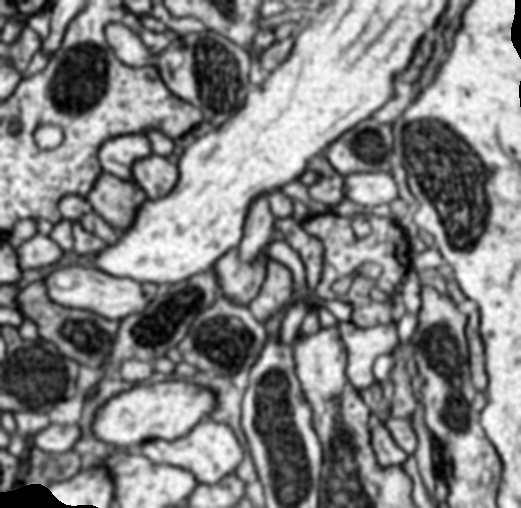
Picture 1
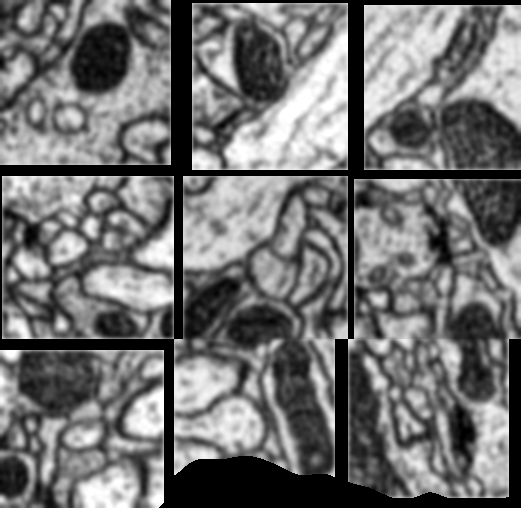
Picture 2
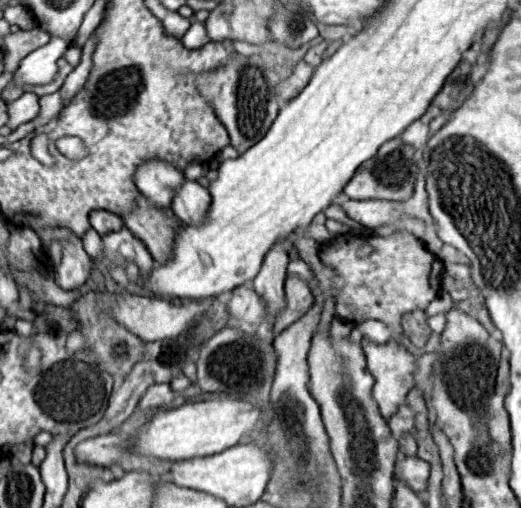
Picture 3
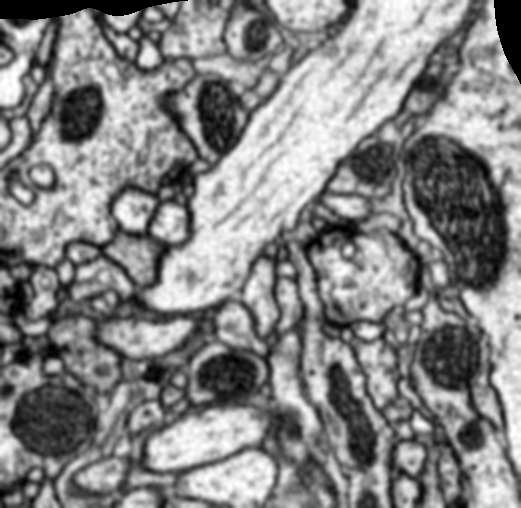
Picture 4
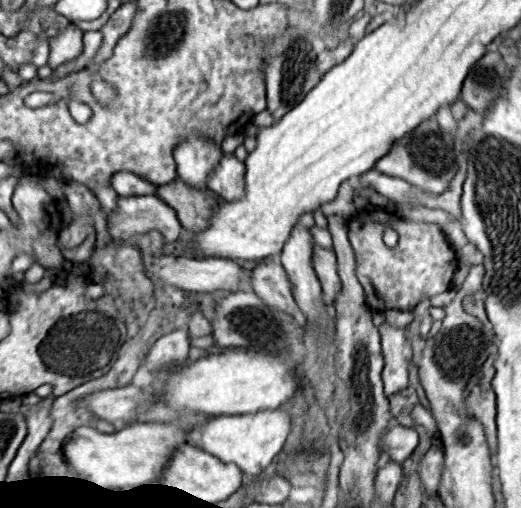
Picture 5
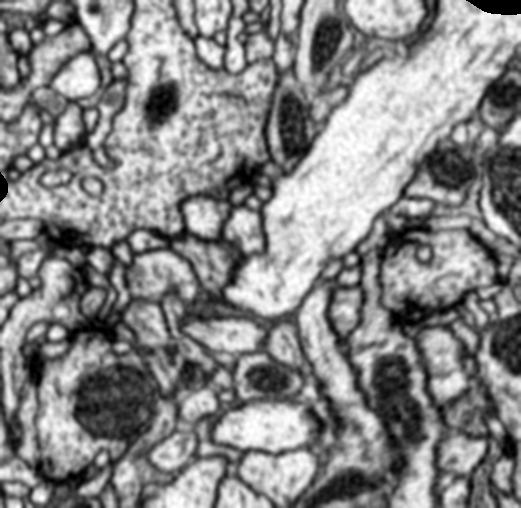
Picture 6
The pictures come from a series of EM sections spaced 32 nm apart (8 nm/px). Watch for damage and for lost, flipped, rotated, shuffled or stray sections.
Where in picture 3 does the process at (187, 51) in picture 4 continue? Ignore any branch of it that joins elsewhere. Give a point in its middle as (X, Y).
(245, 14)

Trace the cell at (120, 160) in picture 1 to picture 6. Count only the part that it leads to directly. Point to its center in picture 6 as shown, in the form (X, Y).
(204, 217)

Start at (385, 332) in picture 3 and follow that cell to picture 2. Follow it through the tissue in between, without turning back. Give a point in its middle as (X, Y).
(378, 300)

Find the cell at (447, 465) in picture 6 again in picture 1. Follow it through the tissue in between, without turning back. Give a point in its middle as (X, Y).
(402, 430)

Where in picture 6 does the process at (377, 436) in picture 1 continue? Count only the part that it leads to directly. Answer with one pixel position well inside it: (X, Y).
(456, 498)

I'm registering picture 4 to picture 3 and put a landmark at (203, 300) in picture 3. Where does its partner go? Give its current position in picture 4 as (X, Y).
(191, 316)

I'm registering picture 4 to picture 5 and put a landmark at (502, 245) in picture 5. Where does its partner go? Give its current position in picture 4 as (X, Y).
(454, 236)

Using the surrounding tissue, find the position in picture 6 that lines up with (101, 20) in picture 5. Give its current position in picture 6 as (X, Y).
(96, 96)

